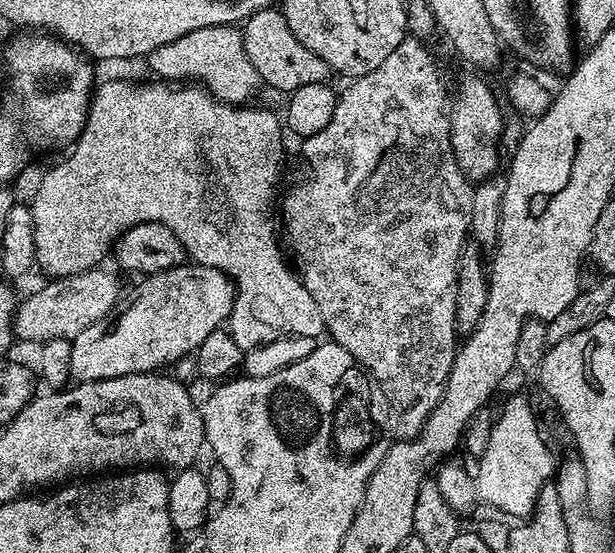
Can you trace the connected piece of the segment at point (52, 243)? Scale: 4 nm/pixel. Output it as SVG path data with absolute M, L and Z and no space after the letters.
M106 80L93 89L90 97L90 113L86 119L84 130L74 141L70 152L59 164L54 164L42 176L38 189L34 192L34 201L29 201L34 227L34 258L37 267L42 267L47 277L57 278L80 274L89 268L97 268L103 263L102 259L111 255L117 240L130 227L138 223L158 222L168 226L178 241L182 243L182 251L193 263L212 266L216 270L226 273L234 284L234 305L230 311L228 331L236 346L243 350L258 348L261 344L270 344L281 336L291 332L294 336L318 336L324 332L324 318L320 318L320 309L308 290L304 290L302 281L292 271L283 249L280 247L279 237L276 235L276 196L278 175L282 172L282 132L284 124L266 108L250 108L251 106L235 106L218 101L213 94L202 86L184 88L188 86L171 86L166 82L156 84L133 84L130 80Z

